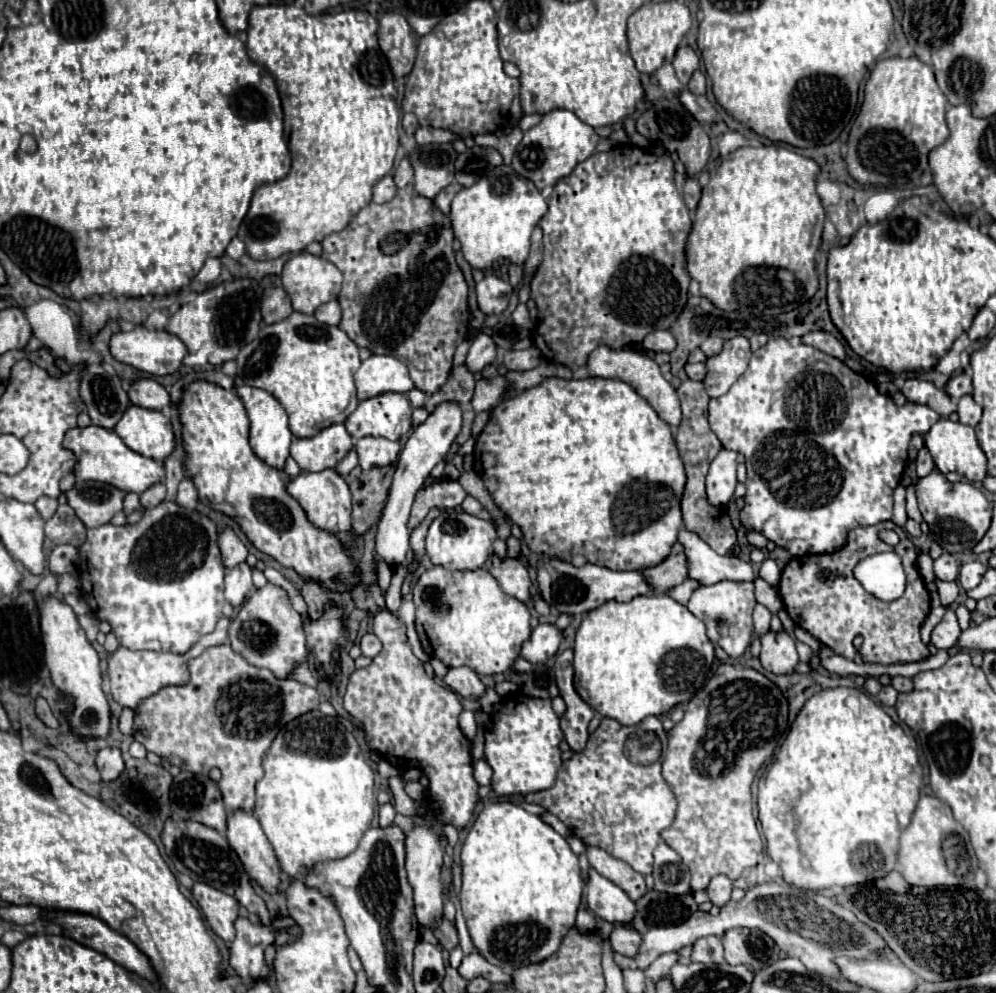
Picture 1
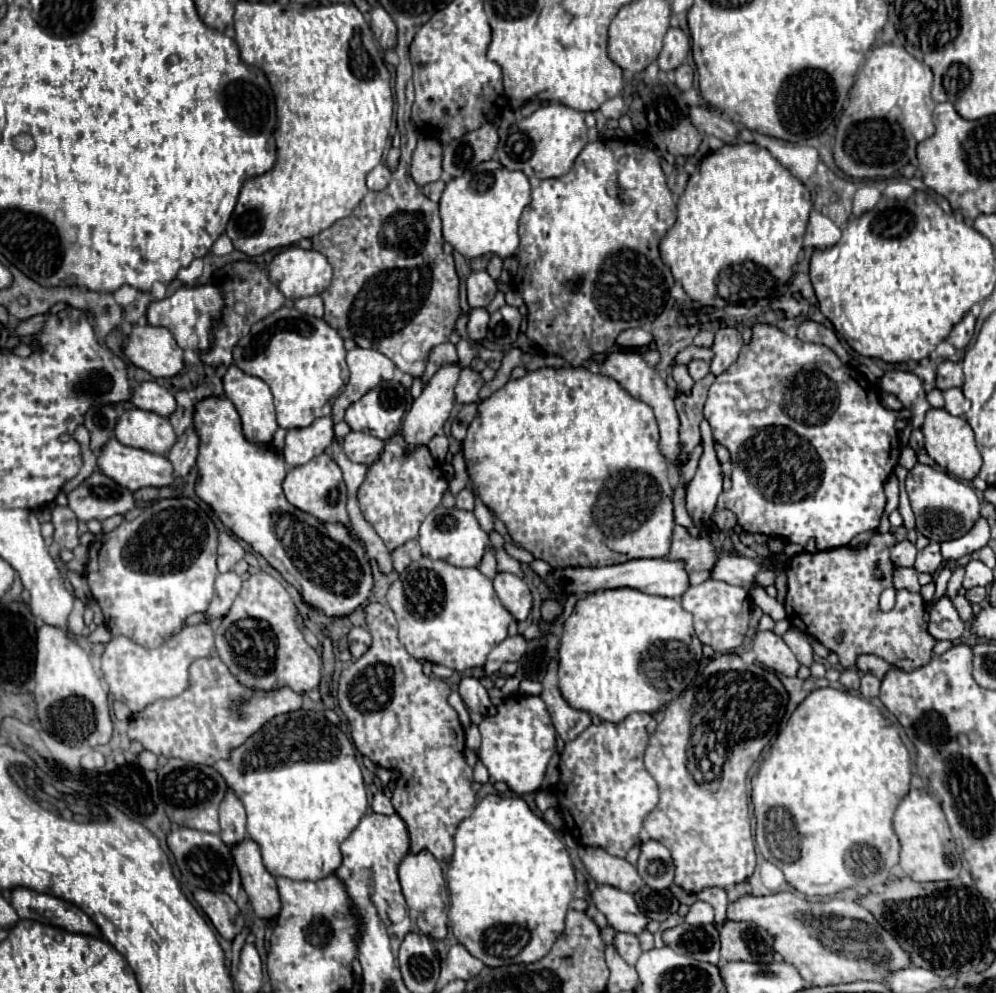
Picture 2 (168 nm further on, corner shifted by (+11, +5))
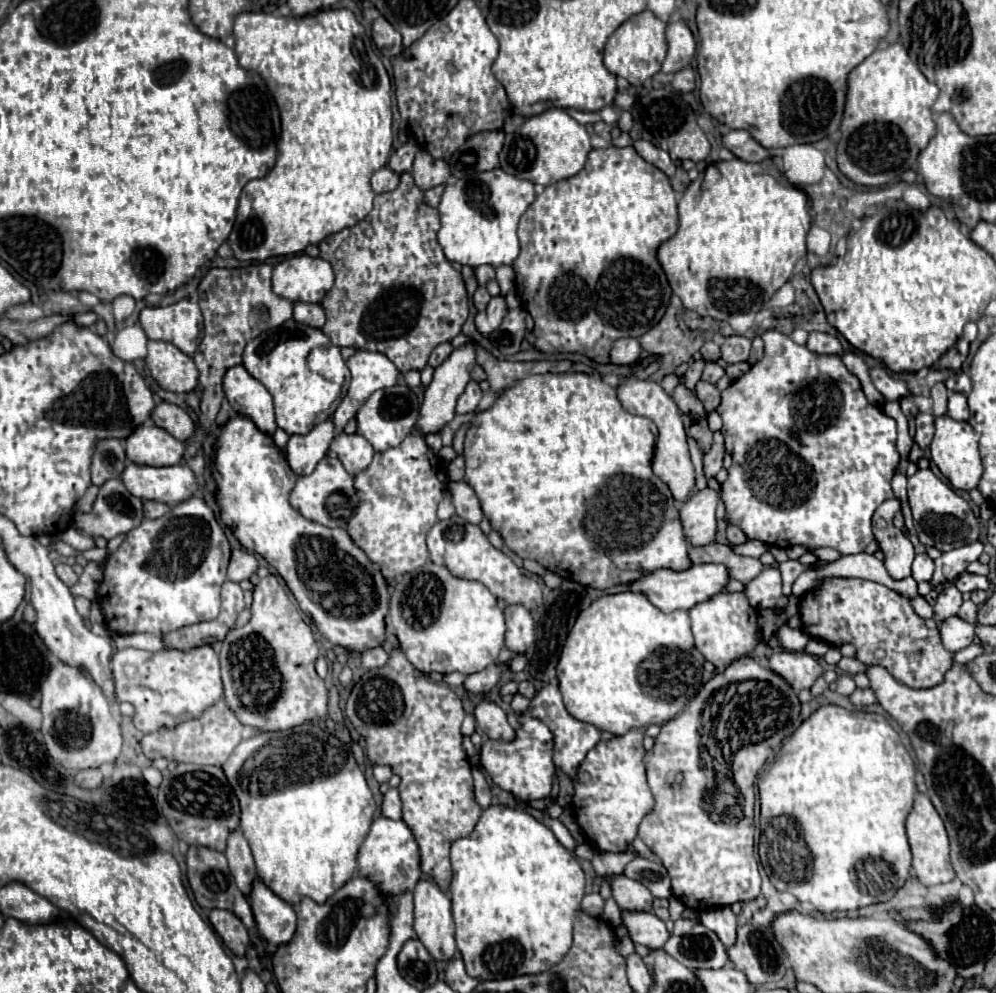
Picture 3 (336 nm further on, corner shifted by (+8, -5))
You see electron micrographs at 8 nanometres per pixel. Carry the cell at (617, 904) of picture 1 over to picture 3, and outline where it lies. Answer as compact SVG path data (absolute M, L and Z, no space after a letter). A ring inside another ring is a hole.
M622 911L622 925L628 929L628 935L634 943L646 945L650 949L662 949L670 937L666 925L646 911Z

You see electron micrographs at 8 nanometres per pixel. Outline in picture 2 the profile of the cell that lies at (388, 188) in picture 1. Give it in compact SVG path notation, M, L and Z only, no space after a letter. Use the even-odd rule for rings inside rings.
M377 165L371 173L369 173L369 177L367 177L367 187L371 189L371 191L381 191L381 189L385 189L387 187L387 183L391 181L391 171L387 169L387 165Z

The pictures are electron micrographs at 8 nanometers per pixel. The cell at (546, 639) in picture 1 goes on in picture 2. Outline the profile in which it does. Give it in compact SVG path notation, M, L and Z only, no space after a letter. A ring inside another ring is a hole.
M521 635L515 637L507 637L503 643L499 643L489 655L487 661L483 665L483 671L487 675L495 675L503 663L507 661L519 661L523 657L523 653L527 651L527 641Z

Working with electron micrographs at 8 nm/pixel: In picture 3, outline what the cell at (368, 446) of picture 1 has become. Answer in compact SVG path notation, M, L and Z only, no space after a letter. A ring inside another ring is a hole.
M356 433L336 435L330 449L336 453L336 457L342 461L344 469L350 475L358 475L362 469L366 469L374 457L372 445L362 435L356 435Z

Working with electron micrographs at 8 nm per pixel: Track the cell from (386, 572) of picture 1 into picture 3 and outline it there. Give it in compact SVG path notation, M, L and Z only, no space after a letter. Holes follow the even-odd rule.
M324 457L314 473L298 477L296 487L290 493L290 505L300 511L306 519L326 525L326 527L342 527L348 523L348 519L354 513L356 507L356 493L354 493L354 477L350 473L346 473L346 469L342 467L342 463L338 461L338 457Z

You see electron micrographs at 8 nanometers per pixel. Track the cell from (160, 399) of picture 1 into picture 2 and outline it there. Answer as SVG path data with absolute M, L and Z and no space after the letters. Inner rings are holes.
M145 381L137 385L131 397L131 403L143 411L153 411L163 417L169 417L177 407L175 397L155 381Z

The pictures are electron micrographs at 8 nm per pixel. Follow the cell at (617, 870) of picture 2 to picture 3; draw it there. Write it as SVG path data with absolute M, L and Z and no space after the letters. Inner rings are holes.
M624 873L606 875L606 879L612 887L612 897L620 909L626 909L626 911L650 911L652 909L654 897L640 881L628 879Z

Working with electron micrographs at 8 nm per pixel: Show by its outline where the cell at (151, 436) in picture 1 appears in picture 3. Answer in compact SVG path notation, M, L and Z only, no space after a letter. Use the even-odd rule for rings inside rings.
M154 423L140 425L126 437L126 457L132 463L142 465L178 465L184 455L184 443L172 437L168 431L156 427Z

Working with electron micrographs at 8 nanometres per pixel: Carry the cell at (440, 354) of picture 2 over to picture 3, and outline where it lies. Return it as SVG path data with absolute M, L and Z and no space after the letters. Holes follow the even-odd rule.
M442 343L442 345L438 345L438 347L432 351L428 365L430 365L432 369L436 369L436 367L446 359L446 357L450 357L452 351L454 351L454 347L452 347L450 343Z

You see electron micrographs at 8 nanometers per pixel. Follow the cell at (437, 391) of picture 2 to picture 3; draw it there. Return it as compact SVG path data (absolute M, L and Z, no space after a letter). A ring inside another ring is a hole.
M464 345L460 349L454 349L454 353L440 367L434 369L434 379L432 379L432 383L424 391L424 401L422 401L420 417L418 417L418 425L416 425L416 429L422 435L440 433L446 427L446 423L450 423L454 419L454 415L456 415L456 401L464 393L464 389L466 389L466 385L470 381L470 373L472 373L474 365L476 365L474 349L470 345Z

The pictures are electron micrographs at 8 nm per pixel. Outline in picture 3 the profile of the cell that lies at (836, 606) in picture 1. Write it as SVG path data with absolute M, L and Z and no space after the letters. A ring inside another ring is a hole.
M846 577L822 579L812 591L800 597L800 619L802 631L812 639L830 647L850 643L856 647L856 659L866 665L882 665L896 681L912 689L938 685L954 663L938 631L926 627L926 621L914 611L912 603L874 581Z

